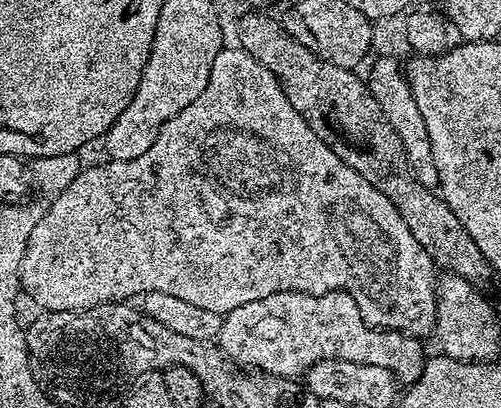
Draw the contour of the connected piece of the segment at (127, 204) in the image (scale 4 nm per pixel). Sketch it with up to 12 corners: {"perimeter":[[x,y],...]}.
{"perimeter":[[239,46],[30,230],[49,312],[346,291],[438,269]]}

